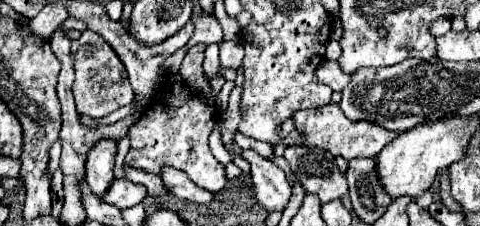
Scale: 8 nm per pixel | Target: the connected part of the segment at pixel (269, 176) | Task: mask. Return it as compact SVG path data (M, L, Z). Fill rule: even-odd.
M242 150L242 158L250 162L252 168L252 182L256 200L268 210L284 210L288 204L288 198L292 194L292 188L286 180L286 174L270 160L262 158L256 150Z

